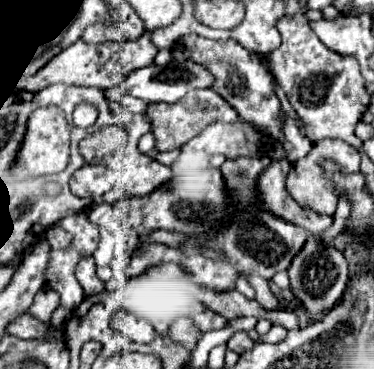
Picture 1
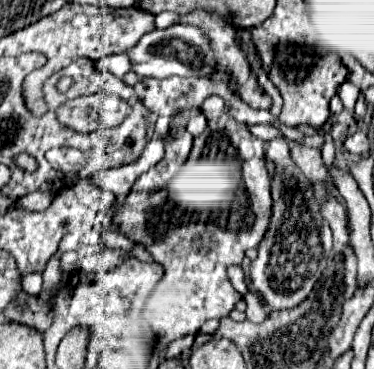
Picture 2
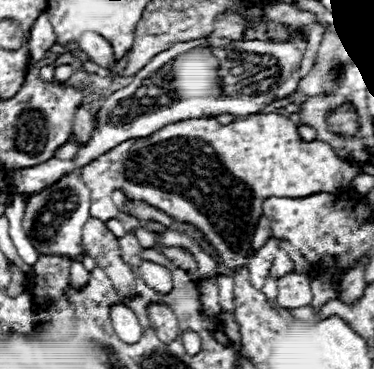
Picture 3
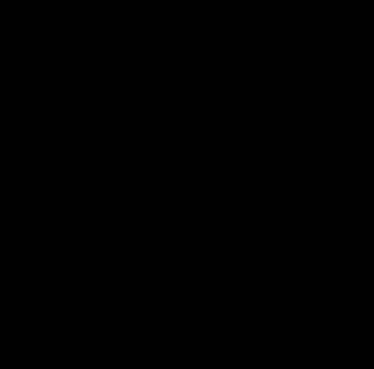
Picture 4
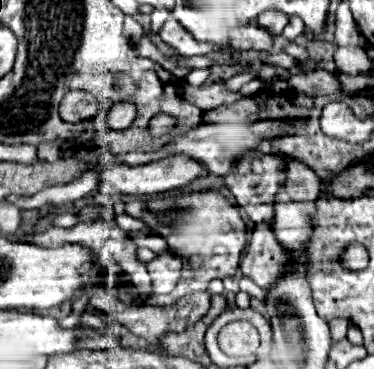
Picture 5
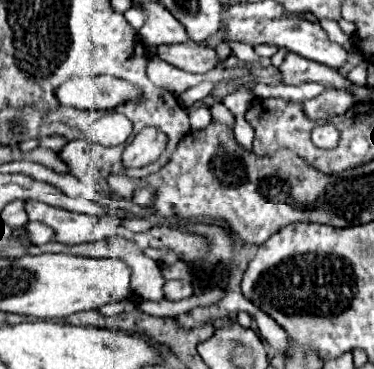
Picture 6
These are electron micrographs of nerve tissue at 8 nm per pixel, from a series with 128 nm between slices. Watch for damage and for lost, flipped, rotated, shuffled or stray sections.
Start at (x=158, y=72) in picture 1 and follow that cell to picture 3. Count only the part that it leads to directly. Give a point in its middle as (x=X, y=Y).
(x=54, y=218)

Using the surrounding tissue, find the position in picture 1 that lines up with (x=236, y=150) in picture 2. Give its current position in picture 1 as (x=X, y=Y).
(x=255, y=172)

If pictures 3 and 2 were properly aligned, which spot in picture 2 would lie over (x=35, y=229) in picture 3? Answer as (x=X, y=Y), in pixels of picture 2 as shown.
(x=188, y=32)

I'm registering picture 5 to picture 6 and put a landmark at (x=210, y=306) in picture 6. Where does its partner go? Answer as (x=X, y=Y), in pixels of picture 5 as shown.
(x=207, y=289)

